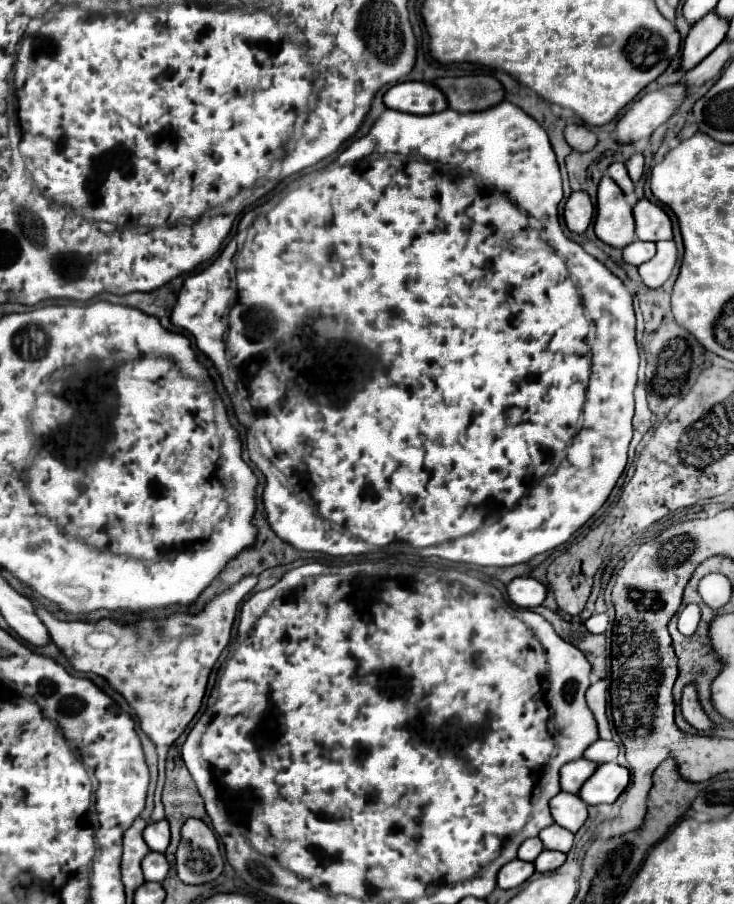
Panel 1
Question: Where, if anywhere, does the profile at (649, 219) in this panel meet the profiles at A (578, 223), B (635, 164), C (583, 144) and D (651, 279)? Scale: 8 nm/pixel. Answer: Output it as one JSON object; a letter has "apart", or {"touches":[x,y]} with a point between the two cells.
{"A":"apart","B":"apart","C":"apart","D":{"touches":[664,240]}}

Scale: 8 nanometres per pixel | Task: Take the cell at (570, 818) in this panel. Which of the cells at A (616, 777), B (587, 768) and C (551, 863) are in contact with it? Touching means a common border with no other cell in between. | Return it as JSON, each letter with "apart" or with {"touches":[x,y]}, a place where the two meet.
{"A":{"touches":[582,799]},"B":{"touches":[568,792]},"C":"apart"}

